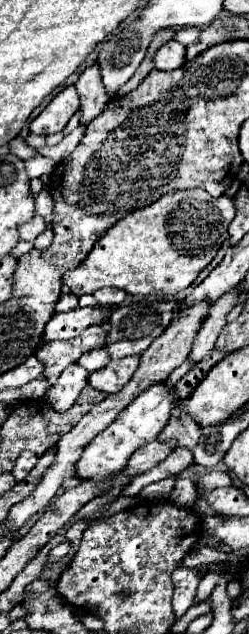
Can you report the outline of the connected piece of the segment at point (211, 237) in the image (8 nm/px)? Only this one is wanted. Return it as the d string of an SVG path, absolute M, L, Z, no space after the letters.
M203 189L167 193L157 203L137 209L113 225L97 241L93 253L77 269L65 273L63 285L75 295L93 293L101 287L117 287L131 295L177 295L213 261L227 239L227 225L233 217L233 201L225 195L211 197Z

